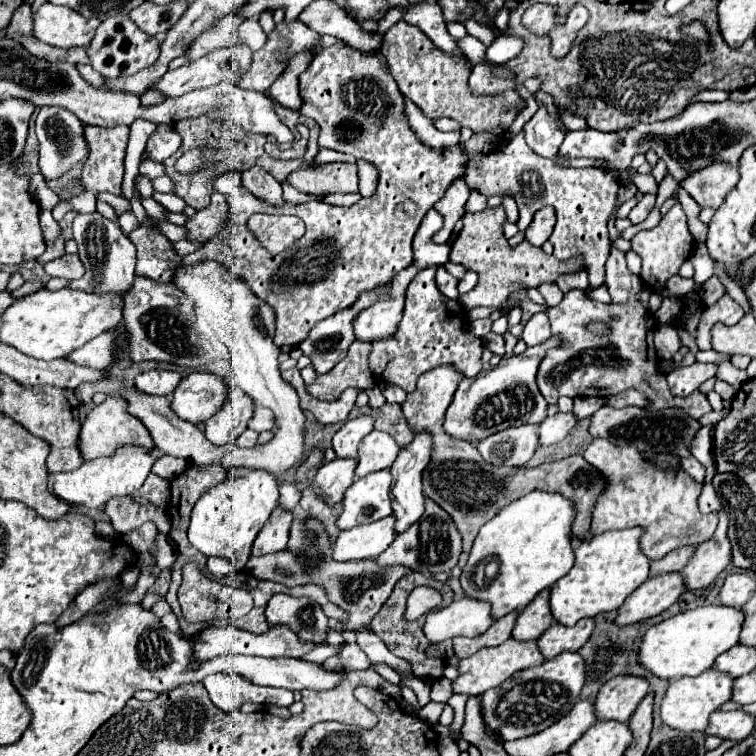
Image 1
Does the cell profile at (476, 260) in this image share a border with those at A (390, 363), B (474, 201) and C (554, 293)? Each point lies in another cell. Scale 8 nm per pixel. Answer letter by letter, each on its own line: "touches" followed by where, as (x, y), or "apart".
A: touches (461, 305)
B: touches (476, 212)
C: touches (544, 283)

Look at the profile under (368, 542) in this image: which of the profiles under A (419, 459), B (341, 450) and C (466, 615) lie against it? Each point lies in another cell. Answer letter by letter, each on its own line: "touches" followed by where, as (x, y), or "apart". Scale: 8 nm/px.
A: touches (394, 523)
B: apart
C: apart

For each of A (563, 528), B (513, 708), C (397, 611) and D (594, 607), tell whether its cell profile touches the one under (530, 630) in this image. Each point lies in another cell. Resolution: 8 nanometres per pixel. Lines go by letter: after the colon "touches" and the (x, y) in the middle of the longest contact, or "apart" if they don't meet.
A: touches (533, 599)
B: apart
C: apart
D: touches (549, 606)

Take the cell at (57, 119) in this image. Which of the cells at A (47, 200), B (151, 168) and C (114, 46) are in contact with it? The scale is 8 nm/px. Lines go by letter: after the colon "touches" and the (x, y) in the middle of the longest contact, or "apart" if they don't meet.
A: touches (44, 177)
B: apart
C: apart

